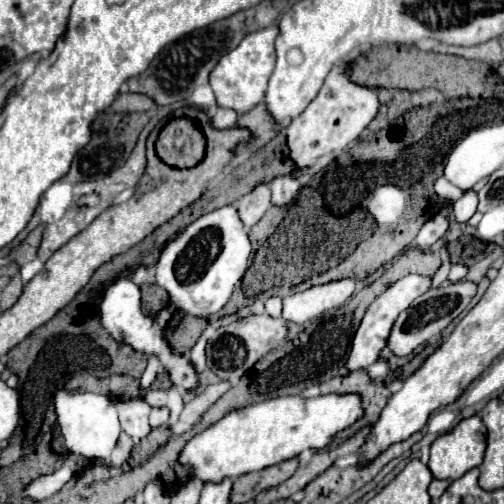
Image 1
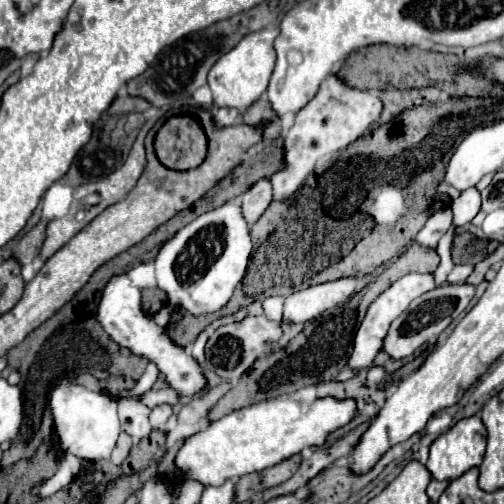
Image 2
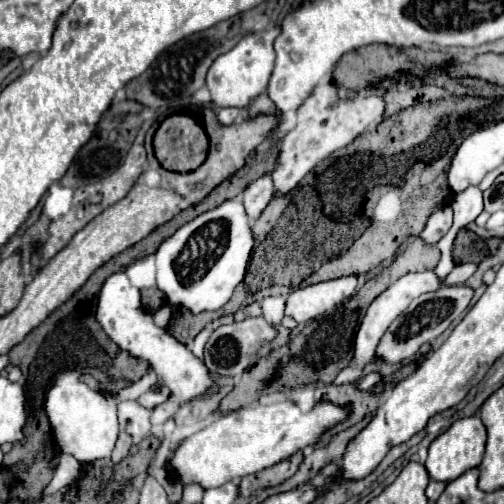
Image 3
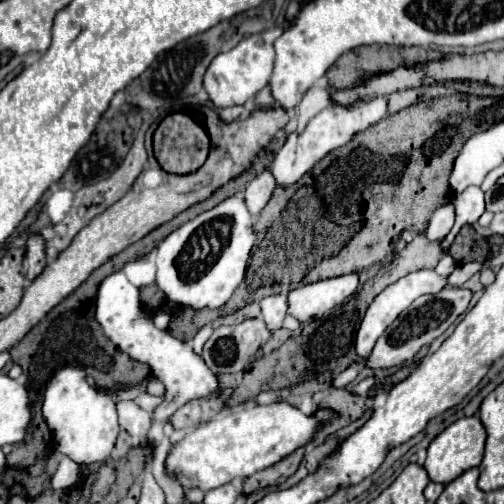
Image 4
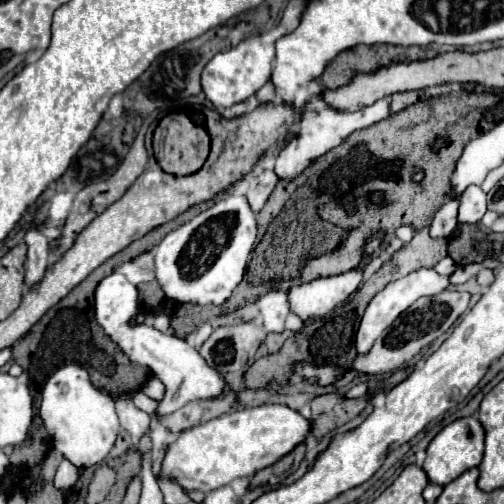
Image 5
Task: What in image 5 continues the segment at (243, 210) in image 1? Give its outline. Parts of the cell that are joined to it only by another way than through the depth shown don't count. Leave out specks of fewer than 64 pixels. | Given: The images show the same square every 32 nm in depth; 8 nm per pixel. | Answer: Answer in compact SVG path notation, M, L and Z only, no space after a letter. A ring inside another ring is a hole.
M262 170L262 172L256 172L248 178L246 198L252 204L252 210L256 210L256 212L262 210L268 196L272 194L276 182L278 182L278 176L274 170Z

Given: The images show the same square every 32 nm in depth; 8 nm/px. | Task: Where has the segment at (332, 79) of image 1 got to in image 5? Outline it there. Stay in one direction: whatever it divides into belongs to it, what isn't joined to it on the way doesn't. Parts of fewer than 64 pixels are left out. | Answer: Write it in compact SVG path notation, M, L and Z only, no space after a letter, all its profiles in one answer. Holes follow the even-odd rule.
M316 92L316 94L310 94L300 104L300 110L302 110L302 118L298 122L298 134L282 148L280 156L276 158L276 166L274 166L276 174L280 178L288 178L288 180L296 178L314 158L322 156L330 148L334 148L336 144L342 144L352 132L364 130L380 120L386 120L390 116L390 98L378 100L376 104L362 108L358 112L336 112L334 108L328 108L328 104L324 104L324 100L322 100L322 94Z

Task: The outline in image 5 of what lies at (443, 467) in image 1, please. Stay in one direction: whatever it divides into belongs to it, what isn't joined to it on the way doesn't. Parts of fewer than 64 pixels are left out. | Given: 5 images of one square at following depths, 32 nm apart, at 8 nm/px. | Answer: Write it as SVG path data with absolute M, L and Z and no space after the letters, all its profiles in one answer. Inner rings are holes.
M458 418L458 420L450 422L448 426L444 426L434 436L434 440L428 444L422 470L426 472L426 476L432 484L446 486L448 482L458 478L466 470L478 466L482 462L482 454L484 454L484 428L482 428L482 424L476 418Z

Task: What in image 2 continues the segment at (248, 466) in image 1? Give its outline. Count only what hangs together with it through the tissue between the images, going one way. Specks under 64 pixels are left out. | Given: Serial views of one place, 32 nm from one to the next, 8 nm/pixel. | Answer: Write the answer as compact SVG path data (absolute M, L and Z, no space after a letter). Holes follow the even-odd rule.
M281 396L267 398L230 412L210 422L202 432L186 438L174 458L174 464L182 472L184 480L198 480L202 486L220 486L230 478L270 468L308 446L322 446L332 430L348 424L354 416L354 400L332 400L326 396L316 400L310 410L304 412L296 400Z

